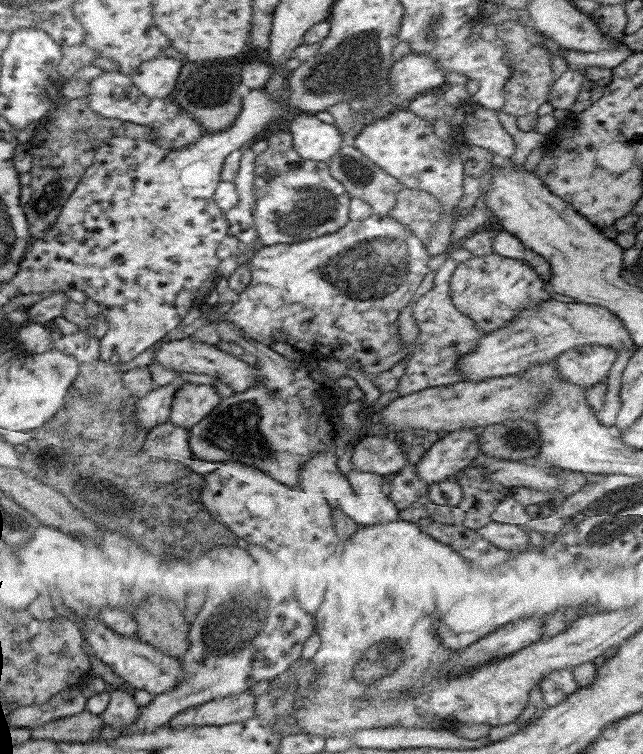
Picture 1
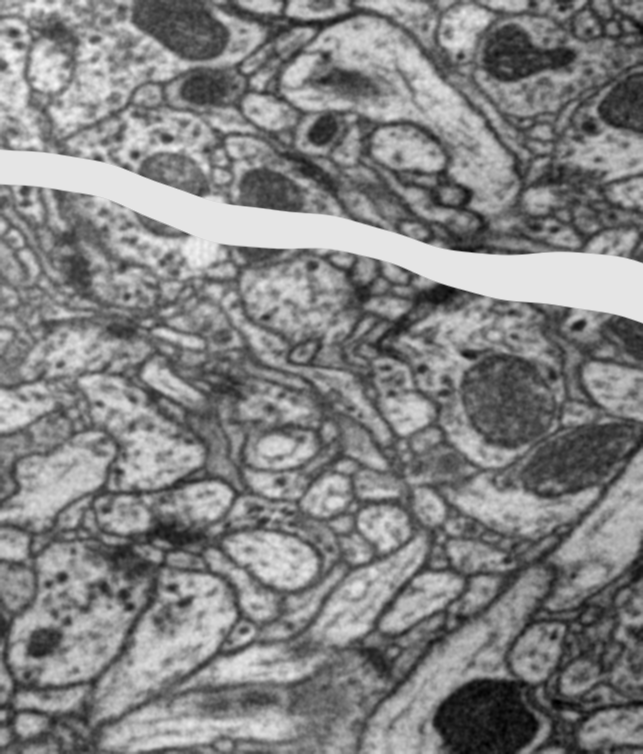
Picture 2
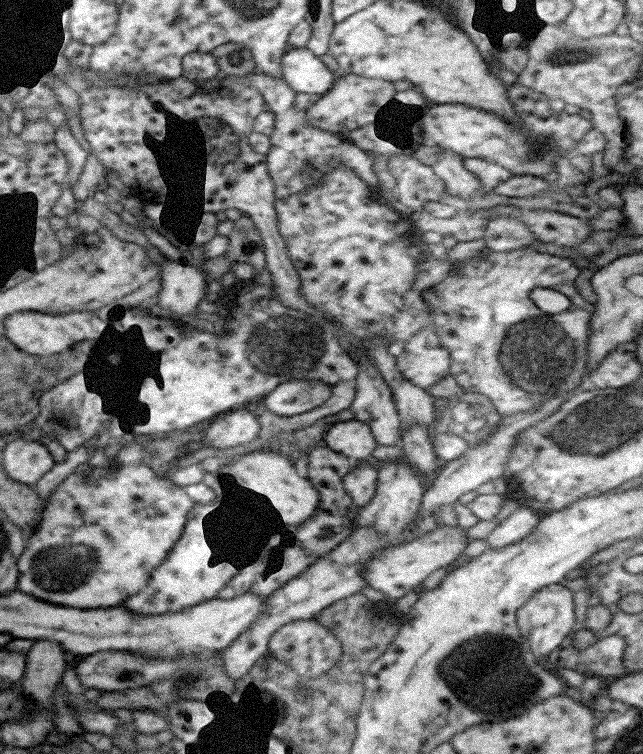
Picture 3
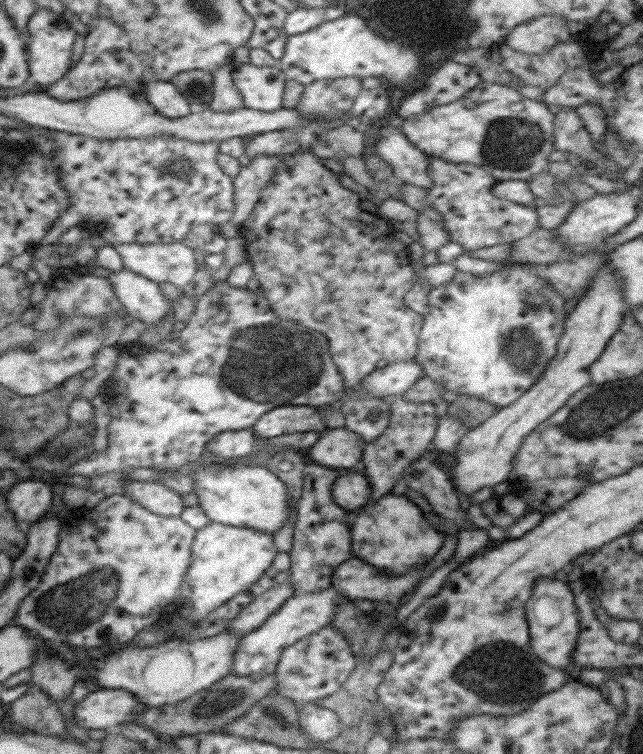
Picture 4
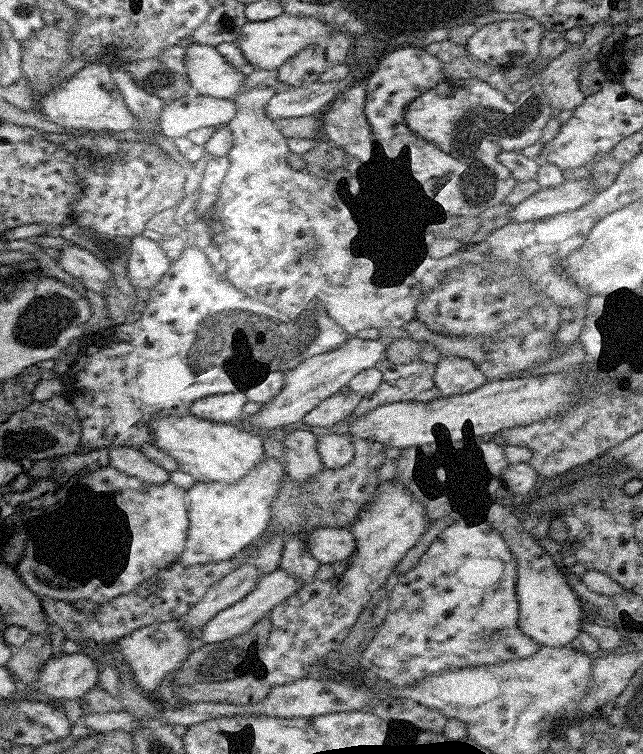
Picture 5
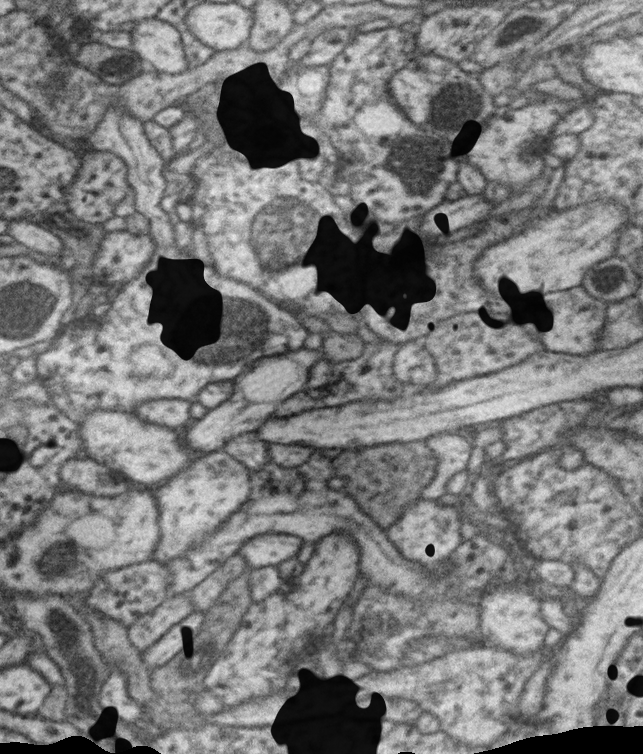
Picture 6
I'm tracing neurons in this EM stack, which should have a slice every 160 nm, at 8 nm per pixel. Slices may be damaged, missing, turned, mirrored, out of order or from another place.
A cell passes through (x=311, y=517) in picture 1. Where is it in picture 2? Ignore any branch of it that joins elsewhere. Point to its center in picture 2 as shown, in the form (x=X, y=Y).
(x=178, y=516)

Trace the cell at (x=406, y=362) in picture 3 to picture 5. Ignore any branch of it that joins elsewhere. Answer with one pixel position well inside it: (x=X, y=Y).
(x=317, y=378)

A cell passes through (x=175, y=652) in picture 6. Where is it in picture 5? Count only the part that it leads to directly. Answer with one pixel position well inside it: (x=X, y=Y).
(x=274, y=588)

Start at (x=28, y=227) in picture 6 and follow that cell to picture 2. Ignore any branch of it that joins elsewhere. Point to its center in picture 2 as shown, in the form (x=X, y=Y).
(x=159, y=374)

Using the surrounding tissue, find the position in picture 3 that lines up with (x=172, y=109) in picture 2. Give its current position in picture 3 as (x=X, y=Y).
(x=220, y=70)

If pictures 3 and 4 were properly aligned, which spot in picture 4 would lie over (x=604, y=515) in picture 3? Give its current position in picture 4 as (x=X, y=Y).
(x=606, y=505)

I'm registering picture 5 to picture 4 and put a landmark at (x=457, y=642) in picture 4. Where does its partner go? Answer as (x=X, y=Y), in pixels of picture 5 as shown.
(x=450, y=608)

